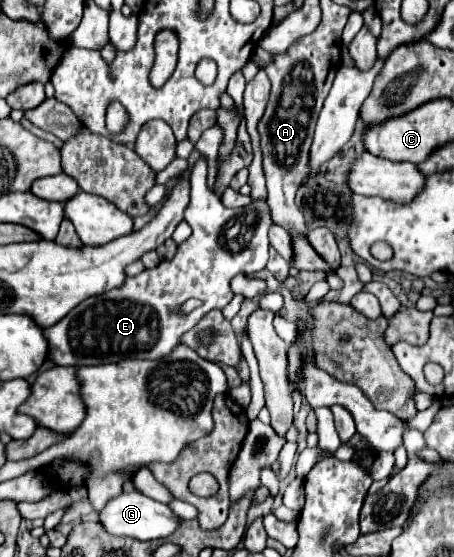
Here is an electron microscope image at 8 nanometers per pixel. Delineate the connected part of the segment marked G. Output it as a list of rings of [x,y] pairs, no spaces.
[[[122,492],[120,496],[116,496],[116,500],[110,500],[104,508],[104,512],[100,512],[100,524],[112,532],[114,536],[130,536],[136,540],[156,540],[156,538],[168,538],[172,536],[172,532],[178,530],[180,526],[180,518],[170,510],[168,504],[156,502],[140,492]]]

